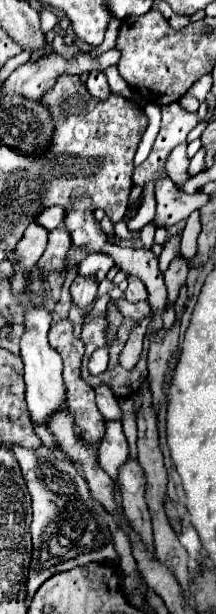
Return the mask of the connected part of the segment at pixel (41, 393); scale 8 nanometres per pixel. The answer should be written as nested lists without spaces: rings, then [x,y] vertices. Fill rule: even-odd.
[[[36,306],[24,312],[24,334],[20,338],[20,356],[24,360],[24,380],[26,380],[26,402],[28,412],[34,422],[46,424],[46,420],[66,402],[66,388],[62,380],[62,358],[48,344],[48,330],[52,324],[50,310]]]

